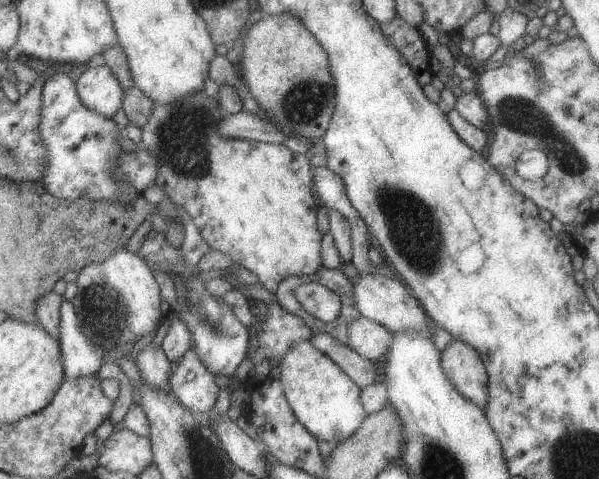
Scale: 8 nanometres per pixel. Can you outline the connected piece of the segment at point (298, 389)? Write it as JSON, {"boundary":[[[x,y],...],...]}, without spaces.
{"boundary":[[[309,340],[291,346],[279,363],[279,380],[283,394],[296,419],[317,442],[327,442],[330,447],[347,440],[363,422],[366,412],[360,401],[360,388],[330,359],[319,352]]]}

